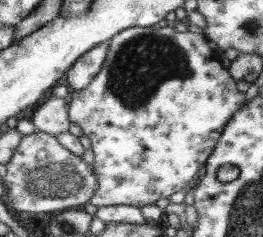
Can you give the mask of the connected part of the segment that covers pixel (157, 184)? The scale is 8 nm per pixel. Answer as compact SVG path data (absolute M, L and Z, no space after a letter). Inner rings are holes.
M155 25L131 27L117 34L109 42L108 57L100 73L84 90L70 91L67 102L69 121L77 123L91 139L95 154L92 167L100 186L91 204L97 208L113 205L143 208L185 190L205 159L216 150L233 113L245 105L245 93L235 87L235 79L219 63L215 51L207 47L200 30L181 32L175 27Z

